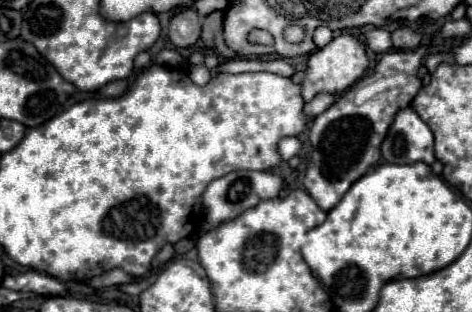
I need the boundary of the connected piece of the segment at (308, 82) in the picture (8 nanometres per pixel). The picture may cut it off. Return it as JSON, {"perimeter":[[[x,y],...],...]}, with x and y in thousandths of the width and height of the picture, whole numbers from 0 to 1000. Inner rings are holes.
{"perimeter":[[[718,112],[710,119],[693,151],[672,157],[667,170],[655,176],[650,221],[646,221],[646,253],[638,266],[638,311],[646,330],[655,330],[672,298],[701,298],[701,304],[722,304],[731,298],[756,253],[769,247],[773,221],[782,215],[773,151],[748,119],[748,112]]]}

